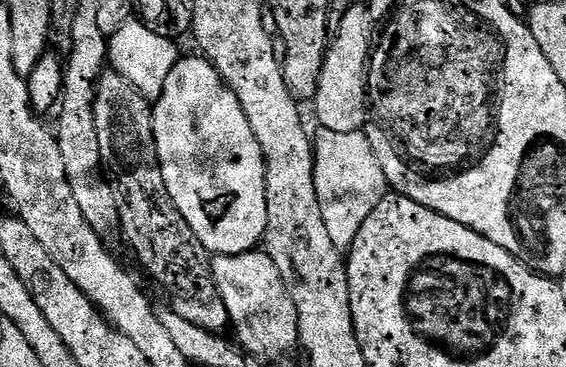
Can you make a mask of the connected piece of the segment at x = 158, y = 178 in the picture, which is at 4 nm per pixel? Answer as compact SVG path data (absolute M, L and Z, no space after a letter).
M114 68L105 69L96 83L96 103L94 104L94 128L98 128L98 148L100 149L100 165L106 168L108 187L112 190L116 211L120 217L118 226L132 245L141 264L148 269L148 274L168 293L170 308L182 320L190 320L203 330L224 332L230 323L226 304L222 304L222 296L214 284L212 275L212 258L208 249L194 236L190 224L178 212L174 200L170 200L170 192L166 188L166 180L162 176L162 168L158 160L158 148L154 140L154 106Z

